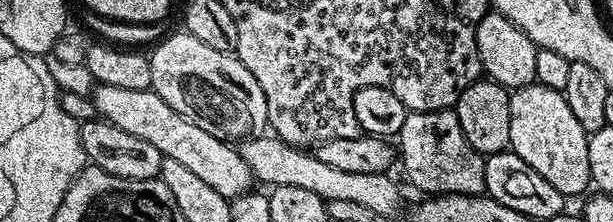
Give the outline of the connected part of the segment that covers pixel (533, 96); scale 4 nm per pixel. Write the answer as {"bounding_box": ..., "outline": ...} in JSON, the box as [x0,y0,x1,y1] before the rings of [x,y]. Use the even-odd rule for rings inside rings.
{"bounding_box":[510,83,590,197],"outline":[[[531,83],[515,88],[510,94],[510,149],[534,173],[541,175],[558,193],[566,197],[580,195],[589,190],[590,153],[588,152],[589,132],[578,125],[570,105],[566,105],[563,91],[544,87],[541,83]]]}

